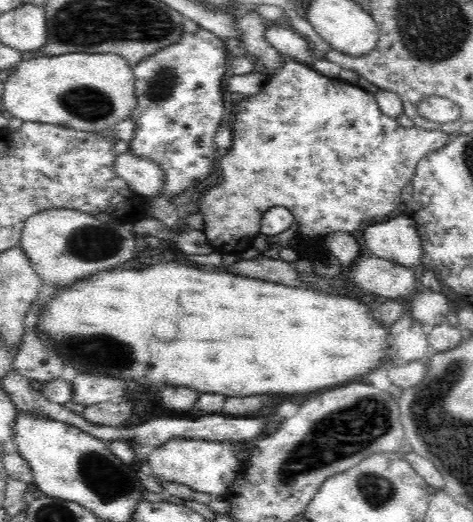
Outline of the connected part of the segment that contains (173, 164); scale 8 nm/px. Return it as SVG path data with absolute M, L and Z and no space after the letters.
M200 27L193 36L182 33L178 43L160 49L132 68L138 105L130 117L136 124L136 130L129 143L129 152L155 161L164 172L164 183L159 191L163 197L180 197L184 191L188 191L187 187L208 179L214 168L218 167L219 156L214 137L224 117L221 81L228 70L228 54L224 40Z

